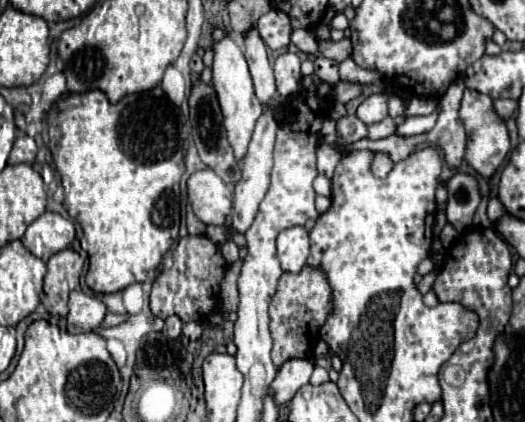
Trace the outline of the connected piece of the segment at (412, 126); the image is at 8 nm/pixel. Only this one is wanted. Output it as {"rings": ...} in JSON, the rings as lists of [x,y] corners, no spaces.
{"rings":[[[437,105],[437,109],[435,109],[435,113],[431,113],[431,115],[427,115],[427,117],[407,117],[407,121],[397,127],[397,135],[399,135],[399,137],[421,135],[421,133],[429,131],[429,129],[435,125],[437,115],[439,115],[439,105]]]}

